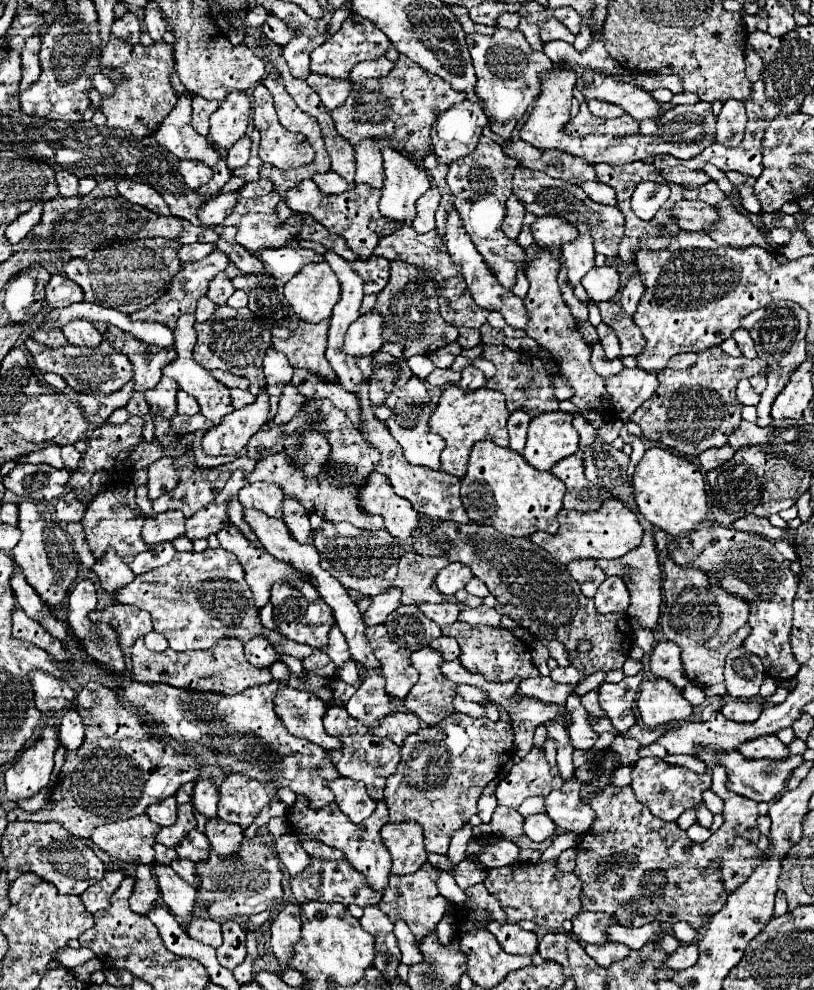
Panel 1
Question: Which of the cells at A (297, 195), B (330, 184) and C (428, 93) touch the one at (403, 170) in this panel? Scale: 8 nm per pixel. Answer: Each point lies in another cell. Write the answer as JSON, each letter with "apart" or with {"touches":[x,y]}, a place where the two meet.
{"A":{"touches":[384,216]},"B":"apart","C":{"touches":[401,152]}}

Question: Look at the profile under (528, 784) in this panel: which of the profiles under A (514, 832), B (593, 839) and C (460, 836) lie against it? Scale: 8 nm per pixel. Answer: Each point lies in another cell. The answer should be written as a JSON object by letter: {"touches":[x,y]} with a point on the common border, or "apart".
{"A":{"touches":[508,807]},"B":"apart","C":"apart"}

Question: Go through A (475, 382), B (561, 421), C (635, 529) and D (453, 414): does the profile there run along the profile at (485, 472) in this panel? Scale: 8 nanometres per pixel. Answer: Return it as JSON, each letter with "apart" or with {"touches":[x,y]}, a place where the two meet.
{"A":"apart","B":{"touches":[531,464]},"C":{"touches":[549,532]},"D":{"touches":[473,445]}}

